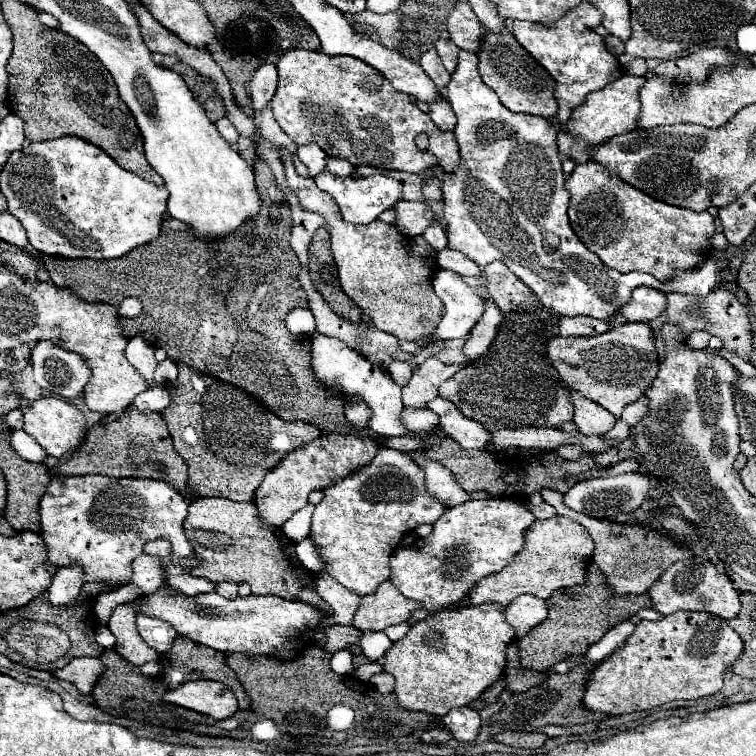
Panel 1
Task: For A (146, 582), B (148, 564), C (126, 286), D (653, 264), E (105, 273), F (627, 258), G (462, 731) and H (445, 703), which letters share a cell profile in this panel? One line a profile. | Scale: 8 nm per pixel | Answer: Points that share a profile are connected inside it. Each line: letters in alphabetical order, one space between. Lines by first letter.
A B
C E
D F
G
H

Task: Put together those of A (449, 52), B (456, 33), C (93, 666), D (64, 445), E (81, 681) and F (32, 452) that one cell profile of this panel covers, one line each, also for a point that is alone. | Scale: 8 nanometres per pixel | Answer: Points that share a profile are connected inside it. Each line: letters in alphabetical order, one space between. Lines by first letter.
A
B
C E
D
F

